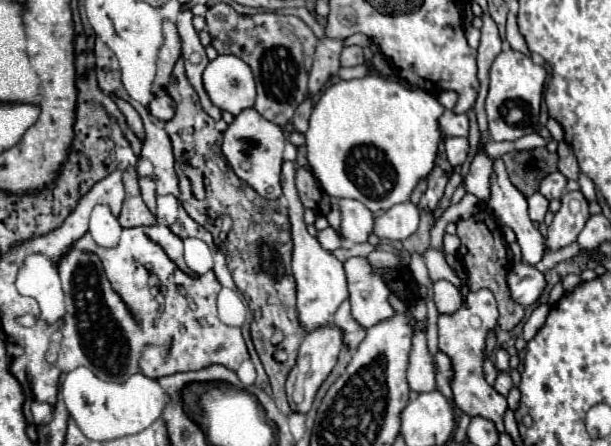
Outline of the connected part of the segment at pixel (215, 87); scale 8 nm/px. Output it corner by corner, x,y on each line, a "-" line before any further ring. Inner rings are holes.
223,54
211,60
203,72
203,86
211,102
237,116
255,102
255,80
249,66
233,56

